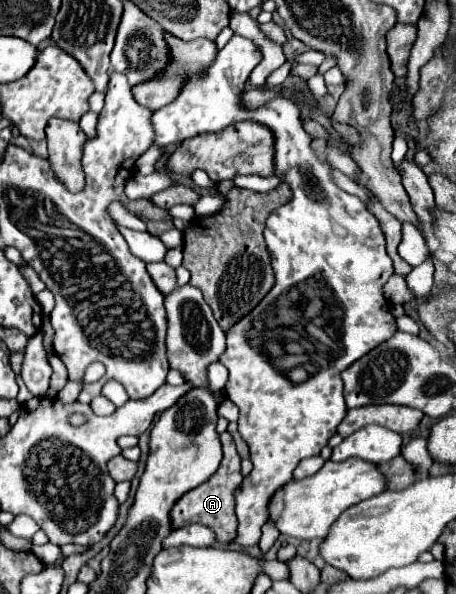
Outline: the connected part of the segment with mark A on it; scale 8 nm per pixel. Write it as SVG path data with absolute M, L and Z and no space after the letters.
M227 431L221 435L221 443L223 443L223 461L221 461L219 469L215 471L215 475L211 475L211 479L207 479L205 483L201 483L193 491L189 491L181 499L177 499L177 503L173 505L173 511L171 511L171 523L173 523L173 529L181 529L181 527L187 527L193 523L201 523L215 533L217 543L231 543L237 537L235 489L241 485L243 477L239 473L241 459L235 451L233 437Z

